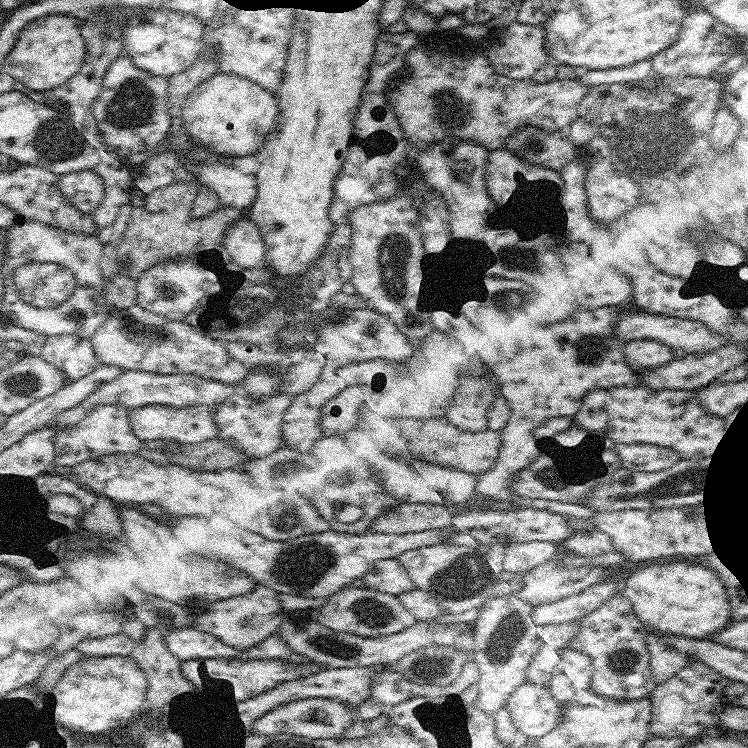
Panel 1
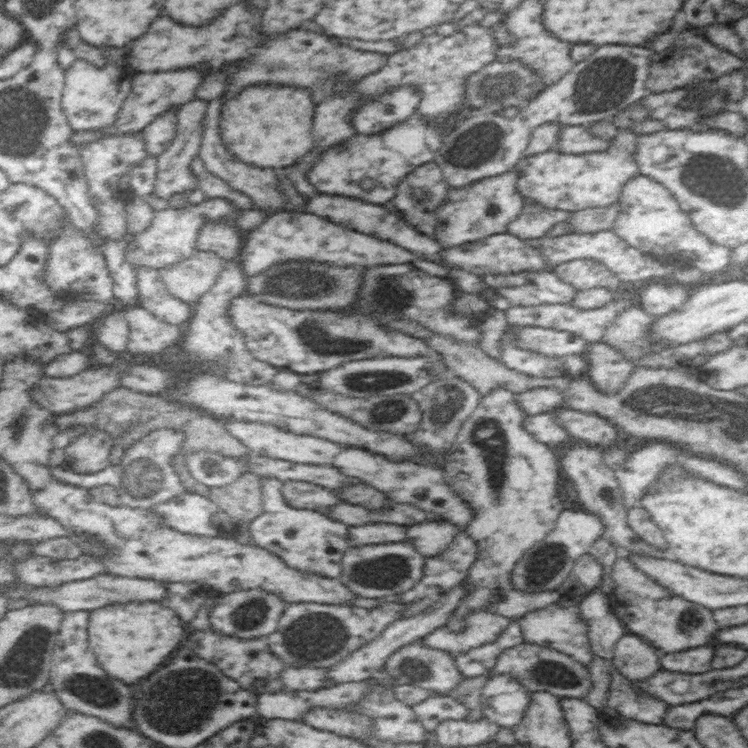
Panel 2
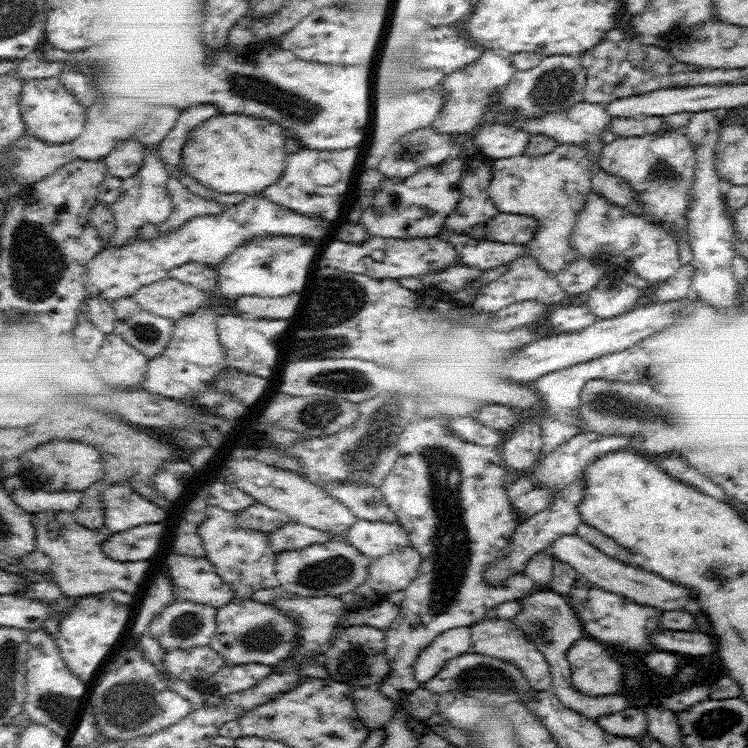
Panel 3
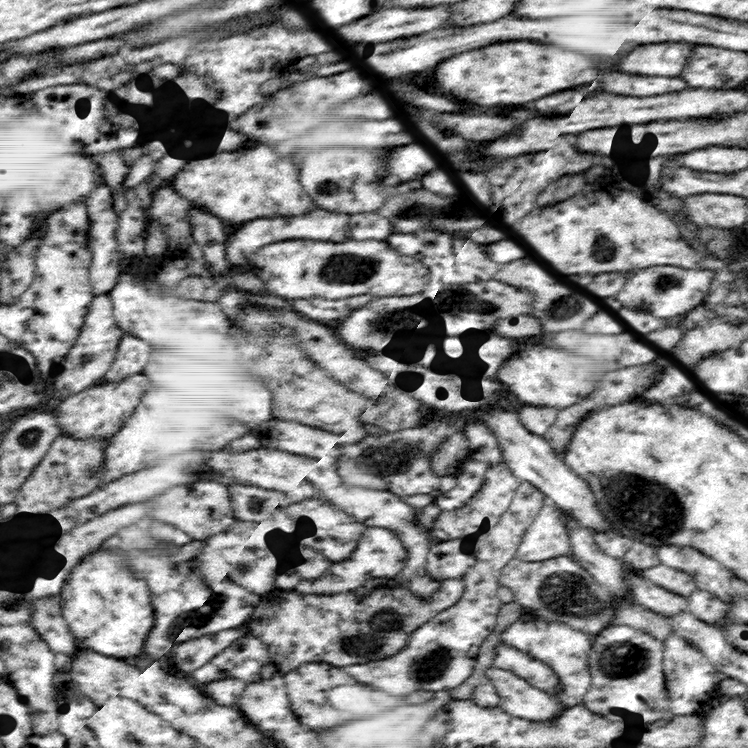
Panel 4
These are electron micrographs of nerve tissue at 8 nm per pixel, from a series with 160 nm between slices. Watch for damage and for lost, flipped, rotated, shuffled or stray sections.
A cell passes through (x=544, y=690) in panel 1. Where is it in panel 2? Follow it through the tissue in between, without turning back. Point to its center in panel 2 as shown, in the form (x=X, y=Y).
(x=544, y=730)

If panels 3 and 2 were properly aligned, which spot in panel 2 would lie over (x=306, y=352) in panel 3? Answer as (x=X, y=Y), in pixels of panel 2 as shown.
(x=364, y=354)

